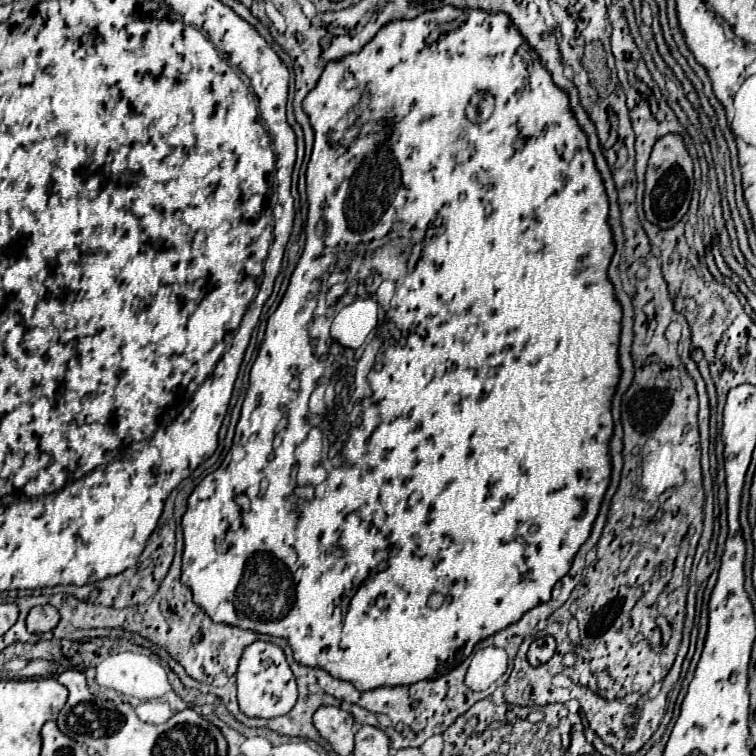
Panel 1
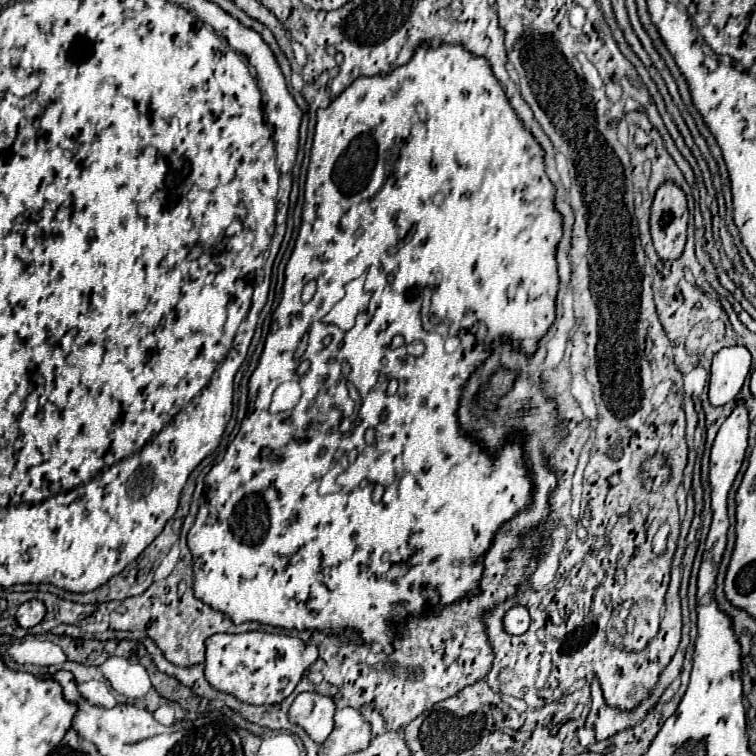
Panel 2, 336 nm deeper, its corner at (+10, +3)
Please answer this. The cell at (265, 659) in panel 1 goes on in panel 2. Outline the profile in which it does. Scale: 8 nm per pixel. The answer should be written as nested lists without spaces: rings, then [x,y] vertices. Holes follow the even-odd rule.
[[[268,632],[214,634],[206,640],[206,678],[216,690],[232,694],[240,702],[270,706],[280,704],[292,694],[292,690],[316,658],[318,648],[312,644],[304,644],[294,636]]]

